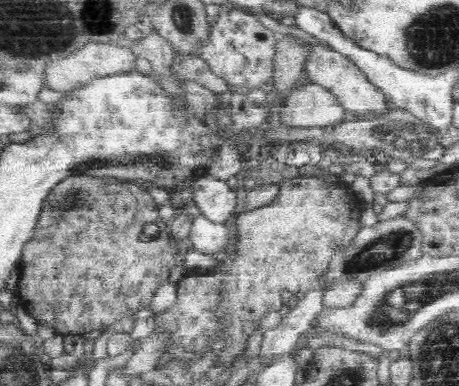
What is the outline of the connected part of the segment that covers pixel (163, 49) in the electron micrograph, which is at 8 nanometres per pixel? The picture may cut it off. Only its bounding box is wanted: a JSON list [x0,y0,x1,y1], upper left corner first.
[136,29,174,79]

